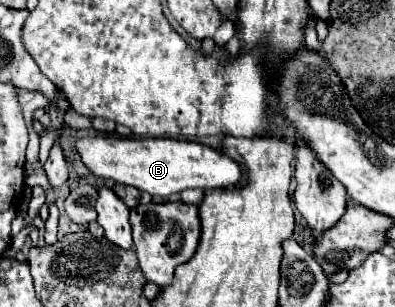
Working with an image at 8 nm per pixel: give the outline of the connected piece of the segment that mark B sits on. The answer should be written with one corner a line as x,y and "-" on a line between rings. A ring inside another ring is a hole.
111,135
83,137
75,143
83,165
101,179
123,183
149,195
175,195
189,187
227,189
237,187
241,169
229,157
195,141
177,141
171,137
120,138

